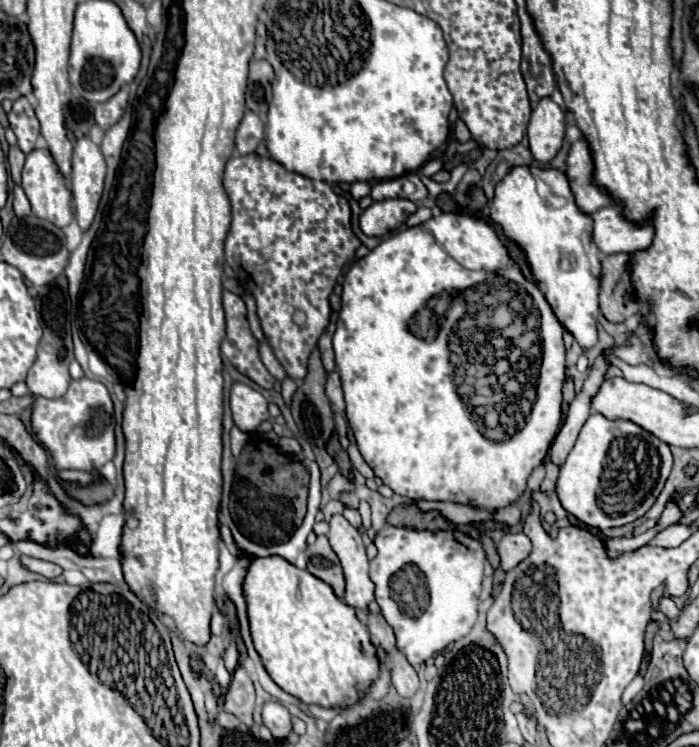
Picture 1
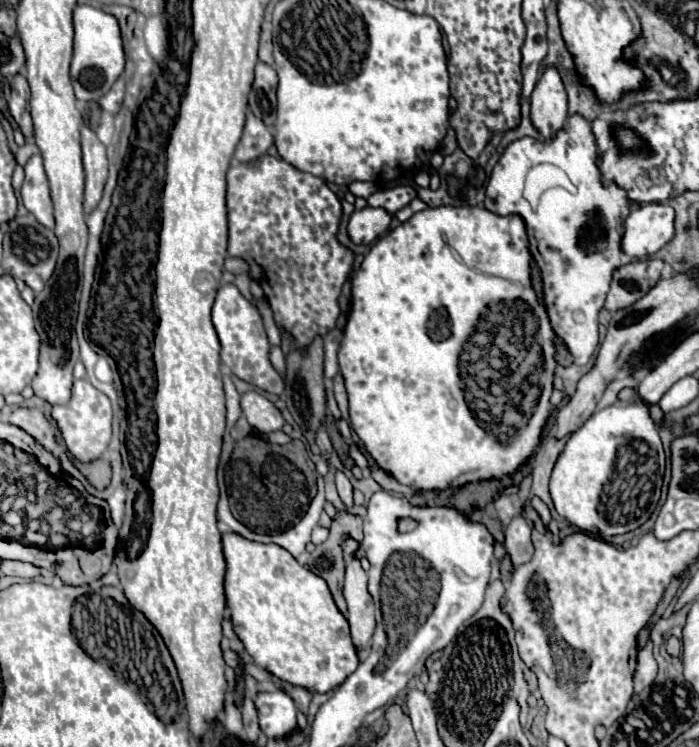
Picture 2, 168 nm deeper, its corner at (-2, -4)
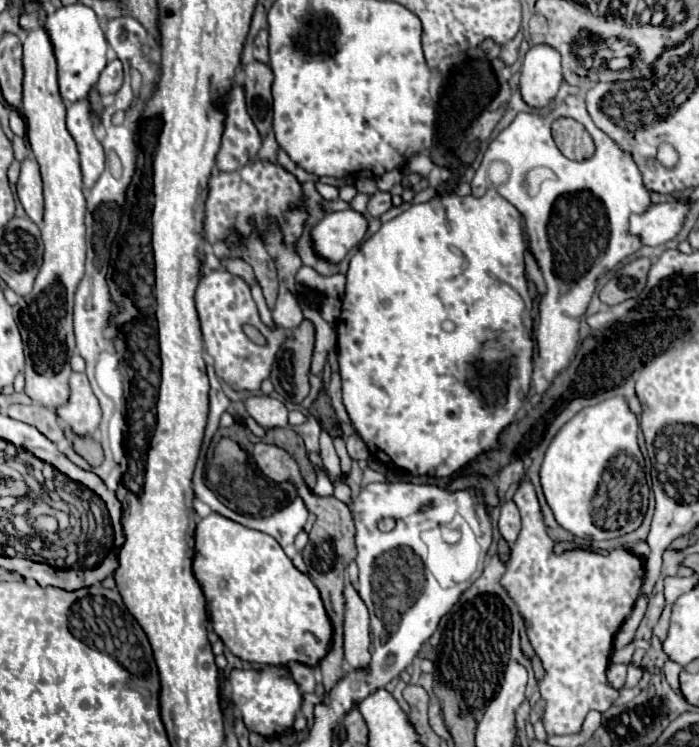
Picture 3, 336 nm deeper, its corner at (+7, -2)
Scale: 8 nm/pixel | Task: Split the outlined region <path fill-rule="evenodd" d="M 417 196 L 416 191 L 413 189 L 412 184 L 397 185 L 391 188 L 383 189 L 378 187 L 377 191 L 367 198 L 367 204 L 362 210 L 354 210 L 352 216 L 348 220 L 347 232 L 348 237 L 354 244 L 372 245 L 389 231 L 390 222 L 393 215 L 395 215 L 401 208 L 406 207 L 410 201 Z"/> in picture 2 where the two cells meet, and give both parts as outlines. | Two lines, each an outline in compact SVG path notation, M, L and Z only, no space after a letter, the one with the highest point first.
M412 184L397 185L386 189L378 187L377 191L367 198L367 204L372 208L382 208L390 215L395 215L416 196L417 193Z
M368 205L362 210L354 210L348 220L348 237L354 244L372 245L389 231L393 215L382 208Z

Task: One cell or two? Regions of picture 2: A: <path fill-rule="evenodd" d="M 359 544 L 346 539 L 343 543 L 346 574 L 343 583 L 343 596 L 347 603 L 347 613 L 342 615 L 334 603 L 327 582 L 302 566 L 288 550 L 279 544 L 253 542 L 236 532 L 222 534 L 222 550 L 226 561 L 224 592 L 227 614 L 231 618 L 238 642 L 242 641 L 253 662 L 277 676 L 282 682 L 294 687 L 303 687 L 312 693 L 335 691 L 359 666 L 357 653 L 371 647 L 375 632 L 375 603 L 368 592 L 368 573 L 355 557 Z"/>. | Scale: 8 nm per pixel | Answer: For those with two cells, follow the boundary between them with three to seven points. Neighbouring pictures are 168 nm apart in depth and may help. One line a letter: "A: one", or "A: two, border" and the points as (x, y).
A: two, border (345, 615), (350, 630), (350, 639), (357, 652)

